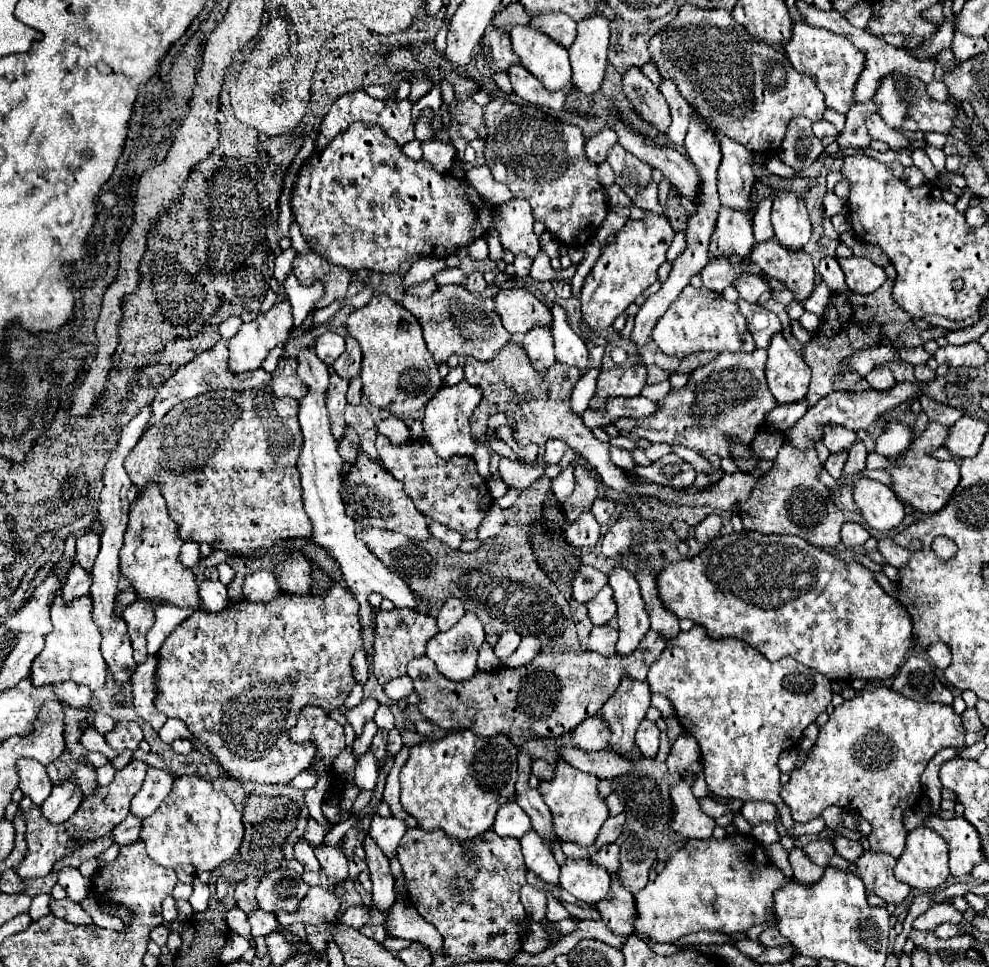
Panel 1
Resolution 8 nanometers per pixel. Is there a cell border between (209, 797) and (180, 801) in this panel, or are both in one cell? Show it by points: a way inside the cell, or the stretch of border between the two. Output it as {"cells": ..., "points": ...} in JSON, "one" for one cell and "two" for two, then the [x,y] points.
{"cells":"one","points":[[194,805]]}

